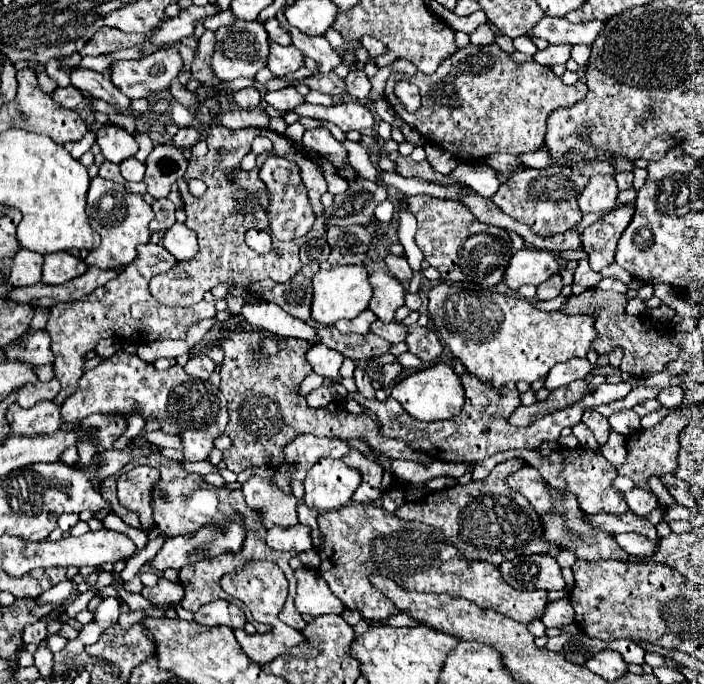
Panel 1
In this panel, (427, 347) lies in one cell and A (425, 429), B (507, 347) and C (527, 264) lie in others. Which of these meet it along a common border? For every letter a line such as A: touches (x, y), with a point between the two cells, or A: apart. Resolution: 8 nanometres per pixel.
A: apart
B: touches (438, 335)
C: apart

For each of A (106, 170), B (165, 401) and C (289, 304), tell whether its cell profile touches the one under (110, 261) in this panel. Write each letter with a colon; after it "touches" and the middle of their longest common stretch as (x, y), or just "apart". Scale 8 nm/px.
A: touches (109, 180)
B: apart
C: apart

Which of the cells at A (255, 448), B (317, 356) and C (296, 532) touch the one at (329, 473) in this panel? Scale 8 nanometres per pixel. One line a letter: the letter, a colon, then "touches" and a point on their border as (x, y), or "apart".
A: apart
B: apart
C: apart

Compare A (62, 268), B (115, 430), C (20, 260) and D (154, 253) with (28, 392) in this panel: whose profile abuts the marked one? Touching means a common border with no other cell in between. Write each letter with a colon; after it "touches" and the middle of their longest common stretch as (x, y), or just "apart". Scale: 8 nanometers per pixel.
A: apart
B: apart
C: apart
D: touches (61, 386)

